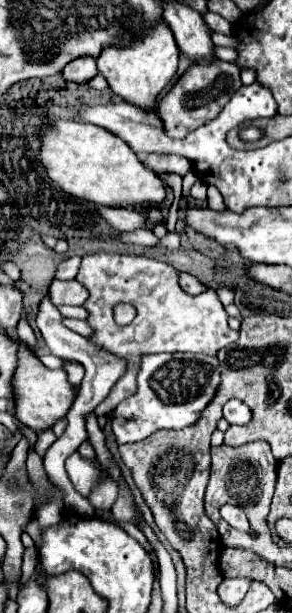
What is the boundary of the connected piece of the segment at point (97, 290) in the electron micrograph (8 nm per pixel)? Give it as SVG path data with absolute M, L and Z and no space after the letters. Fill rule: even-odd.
M117 253L83 255L77 281L89 291L89 299L83 305L89 313L87 323L93 329L89 341L107 349L107 353L115 353L115 357L123 357L123 361L127 361L123 377L119 377L105 401L99 405L99 409L95 409L95 415L111 413L125 397L135 393L137 385L129 383L129 379L135 379L141 355L165 351L215 355L221 347L237 339L237 333L227 325L227 313L217 297L217 291L207 289L203 295L195 297L183 293L179 285L179 271L169 269L167 263L161 263L157 259ZM115 303L131 303L137 307L137 317L131 321L131 325L119 327L113 321Z

